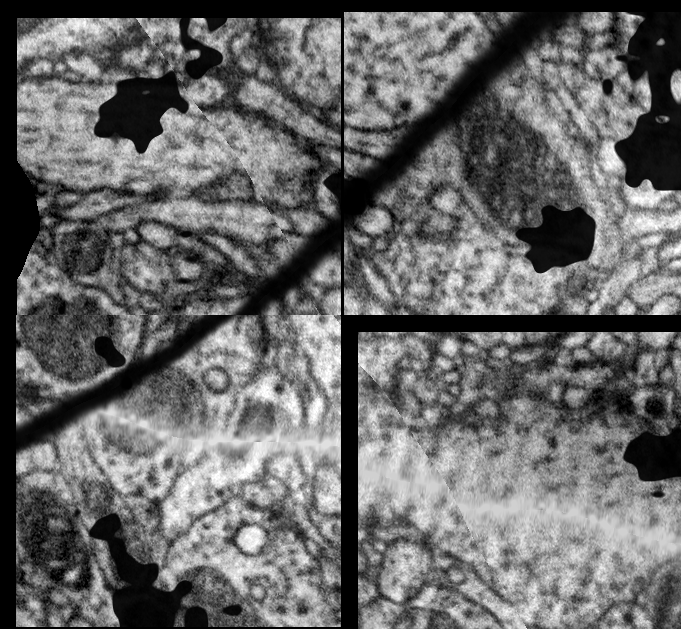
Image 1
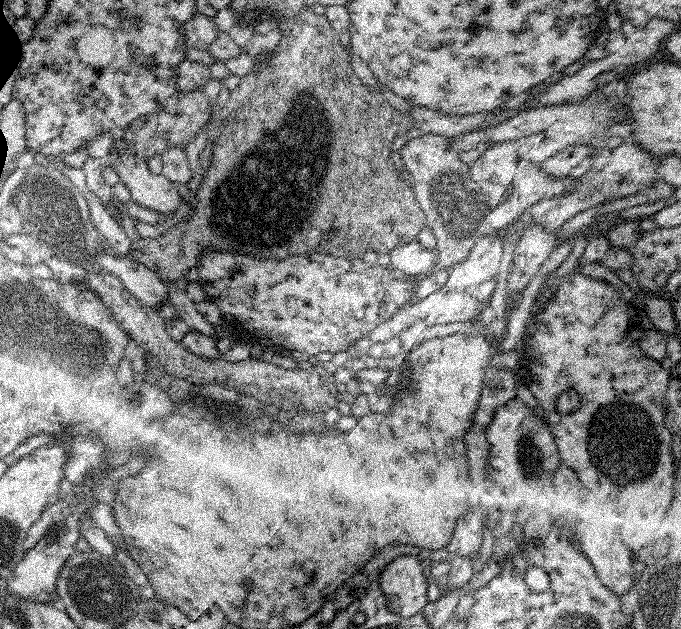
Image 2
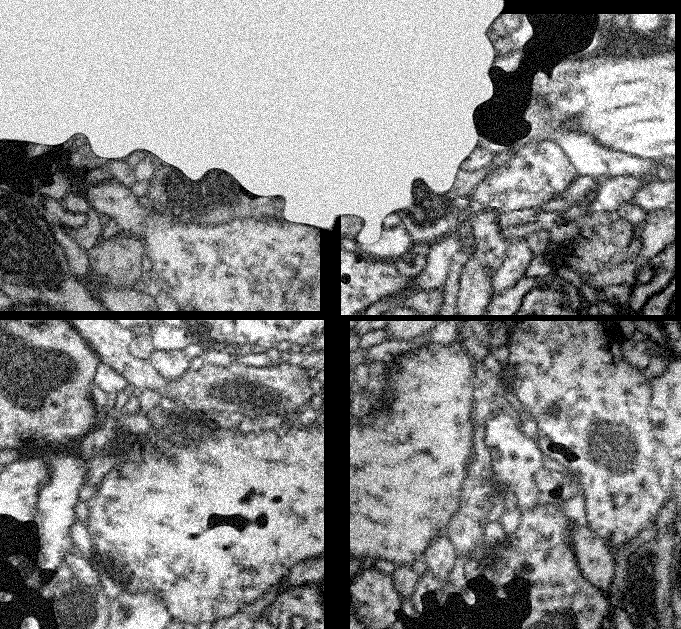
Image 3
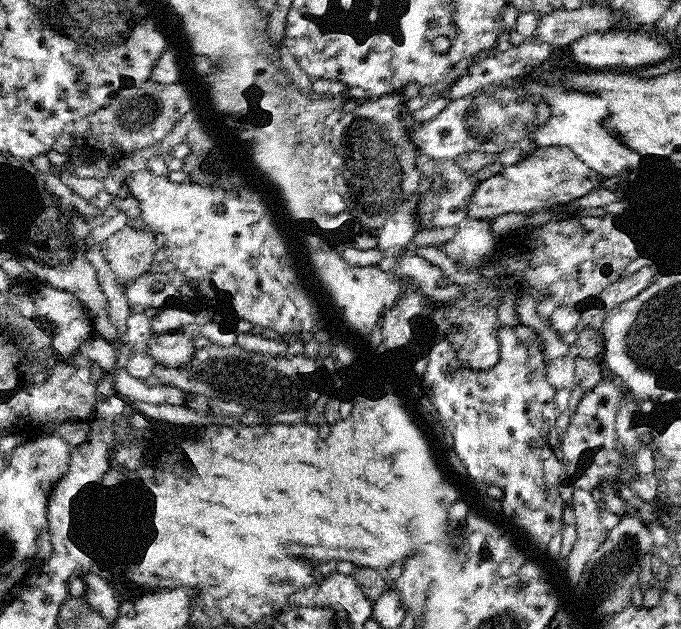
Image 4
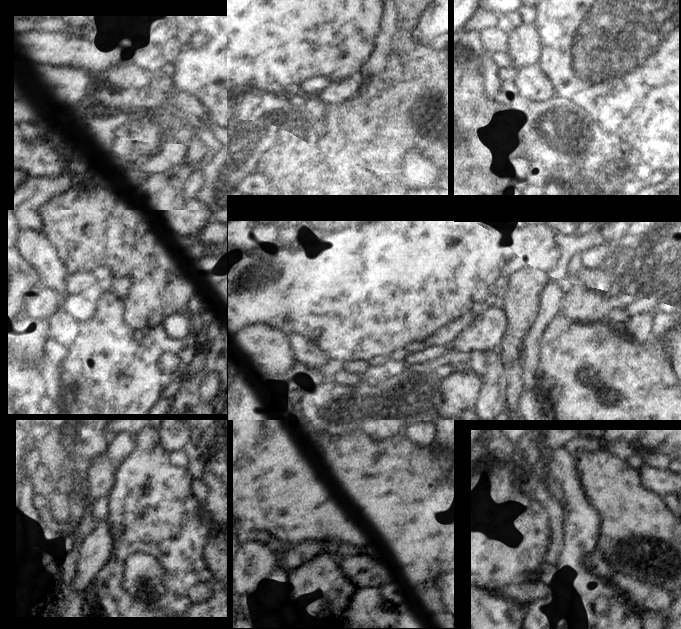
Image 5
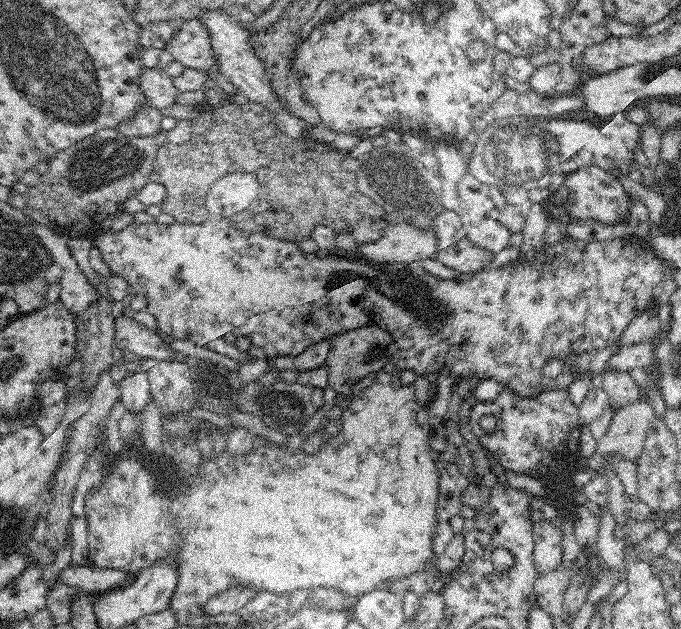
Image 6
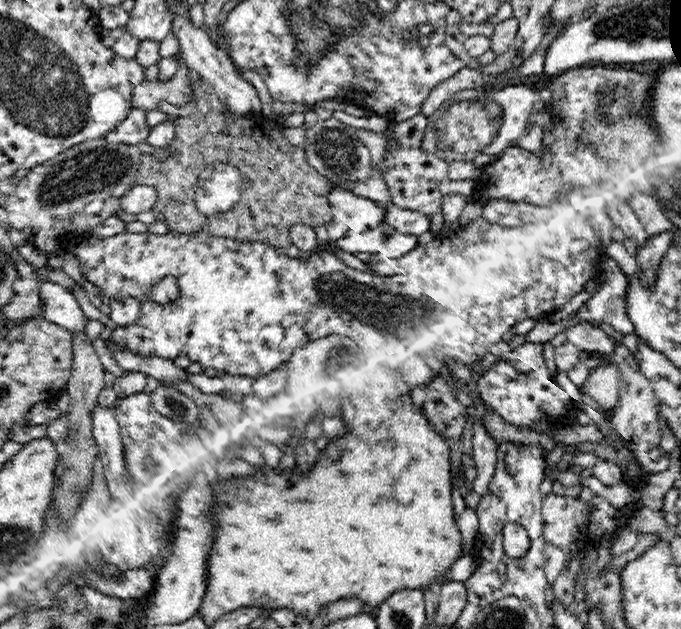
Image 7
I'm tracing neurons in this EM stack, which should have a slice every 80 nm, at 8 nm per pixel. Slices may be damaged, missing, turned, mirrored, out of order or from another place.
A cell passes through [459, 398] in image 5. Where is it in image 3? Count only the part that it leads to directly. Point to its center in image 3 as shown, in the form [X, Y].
[174, 365]

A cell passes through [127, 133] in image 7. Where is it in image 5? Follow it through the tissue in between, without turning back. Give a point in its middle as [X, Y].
[530, 82]

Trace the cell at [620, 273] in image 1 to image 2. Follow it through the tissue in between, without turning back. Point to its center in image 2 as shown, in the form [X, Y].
[187, 310]

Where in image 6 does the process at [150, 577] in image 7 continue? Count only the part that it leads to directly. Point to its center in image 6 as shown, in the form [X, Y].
[93, 581]

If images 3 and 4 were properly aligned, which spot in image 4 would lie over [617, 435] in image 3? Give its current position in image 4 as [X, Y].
[526, 454]

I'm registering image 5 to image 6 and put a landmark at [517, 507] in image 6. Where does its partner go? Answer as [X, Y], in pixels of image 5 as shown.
[130, 437]

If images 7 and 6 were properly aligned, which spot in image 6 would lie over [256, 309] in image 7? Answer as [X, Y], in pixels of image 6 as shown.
[267, 303]

